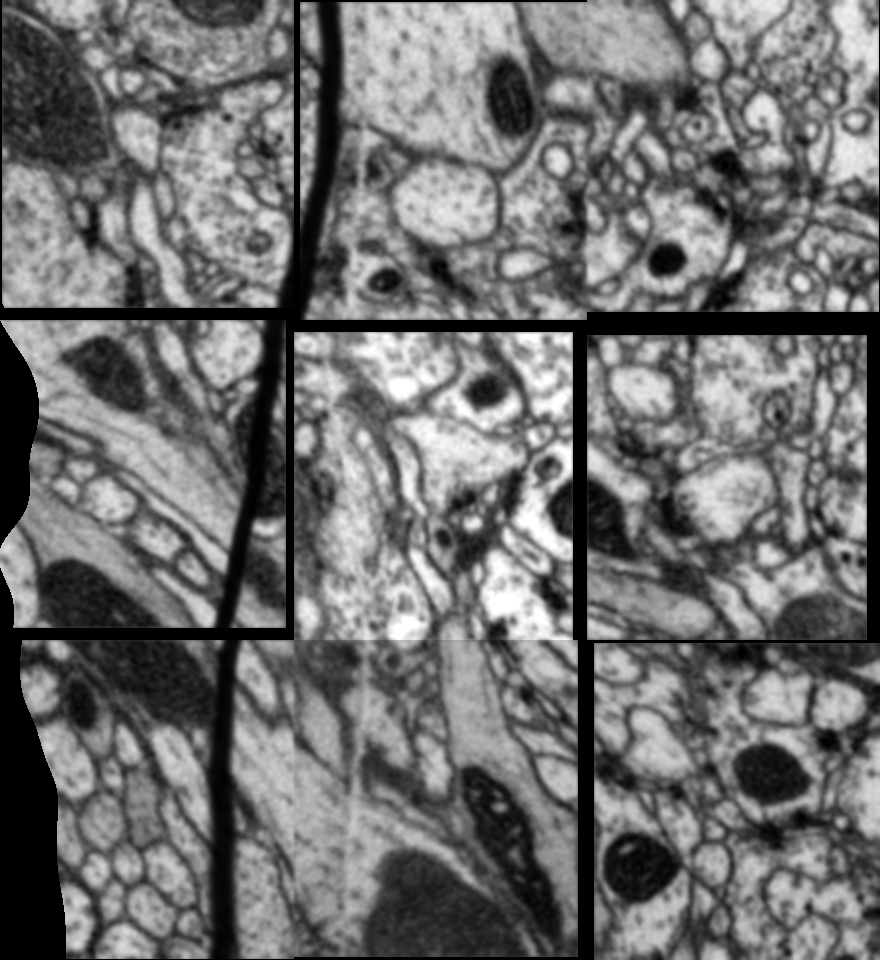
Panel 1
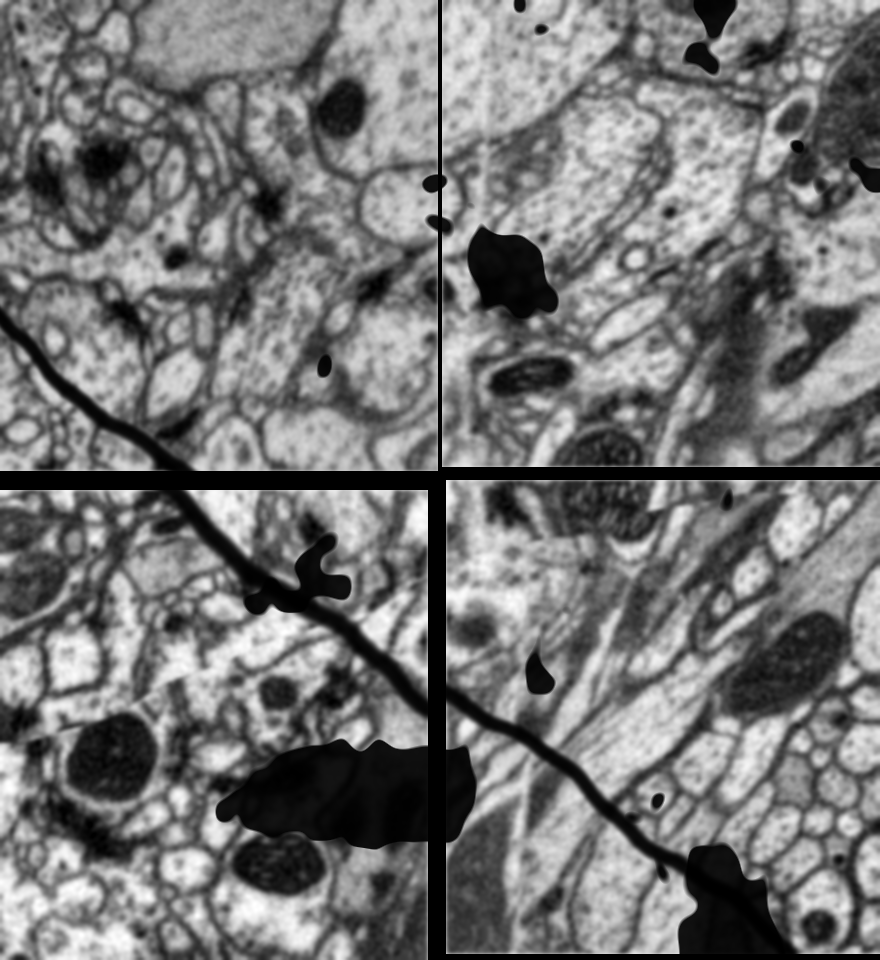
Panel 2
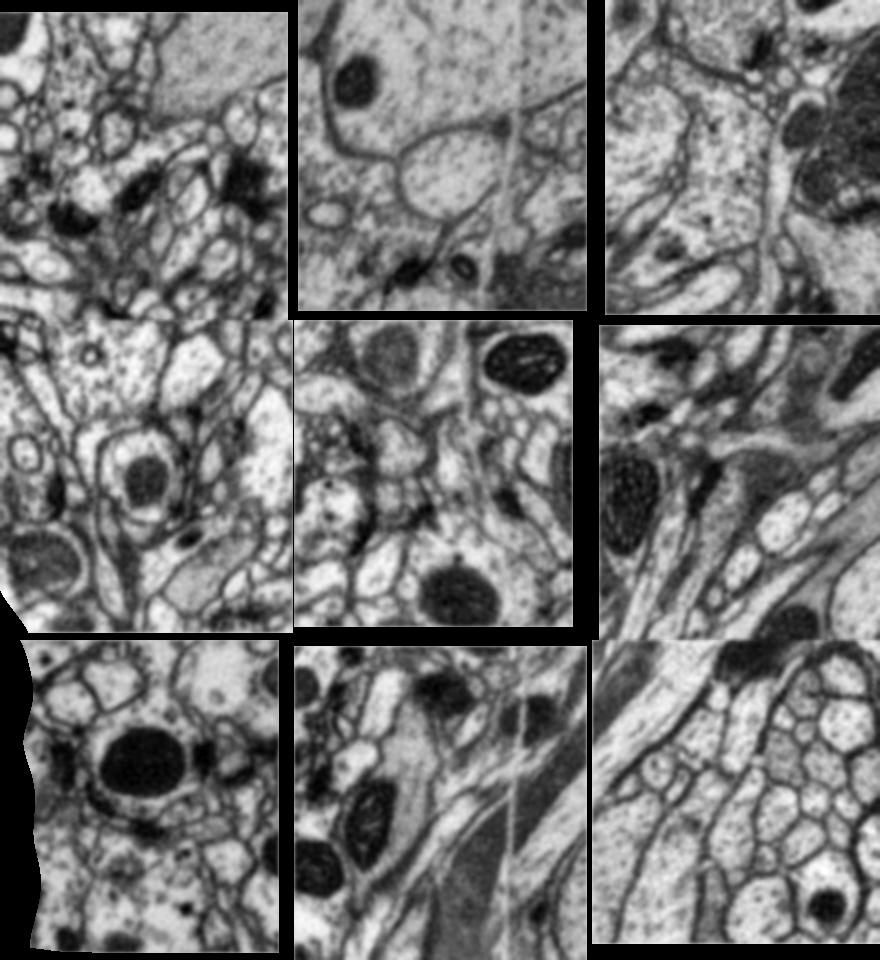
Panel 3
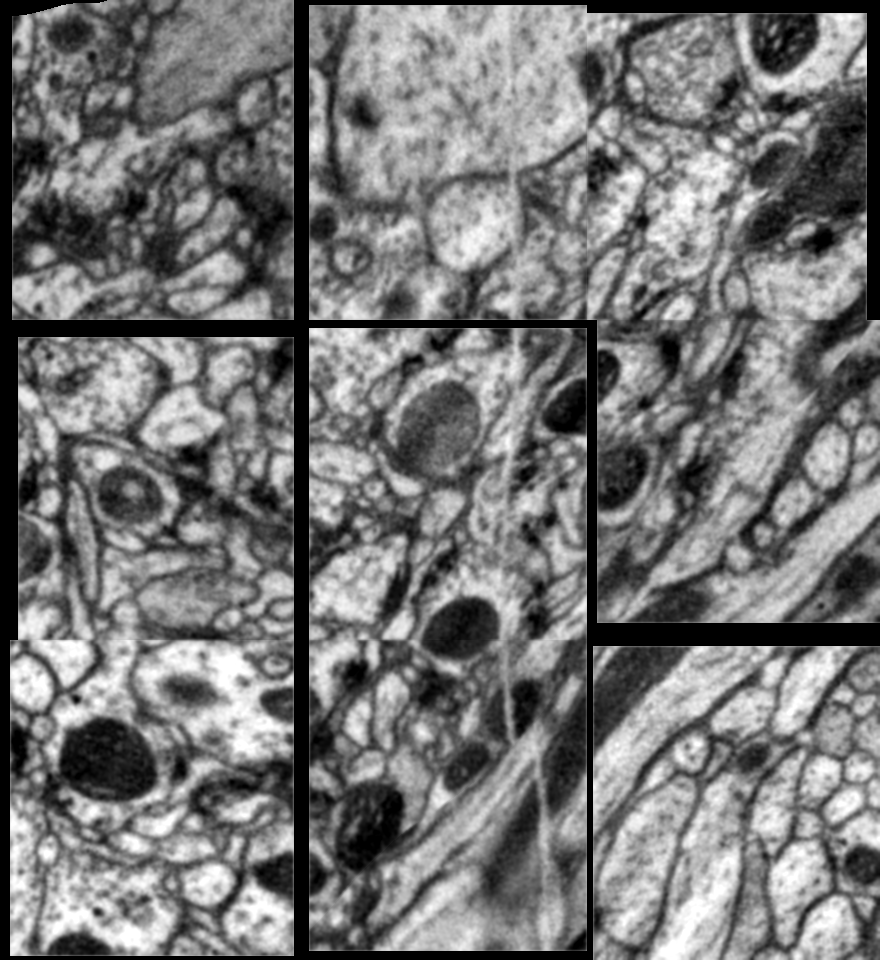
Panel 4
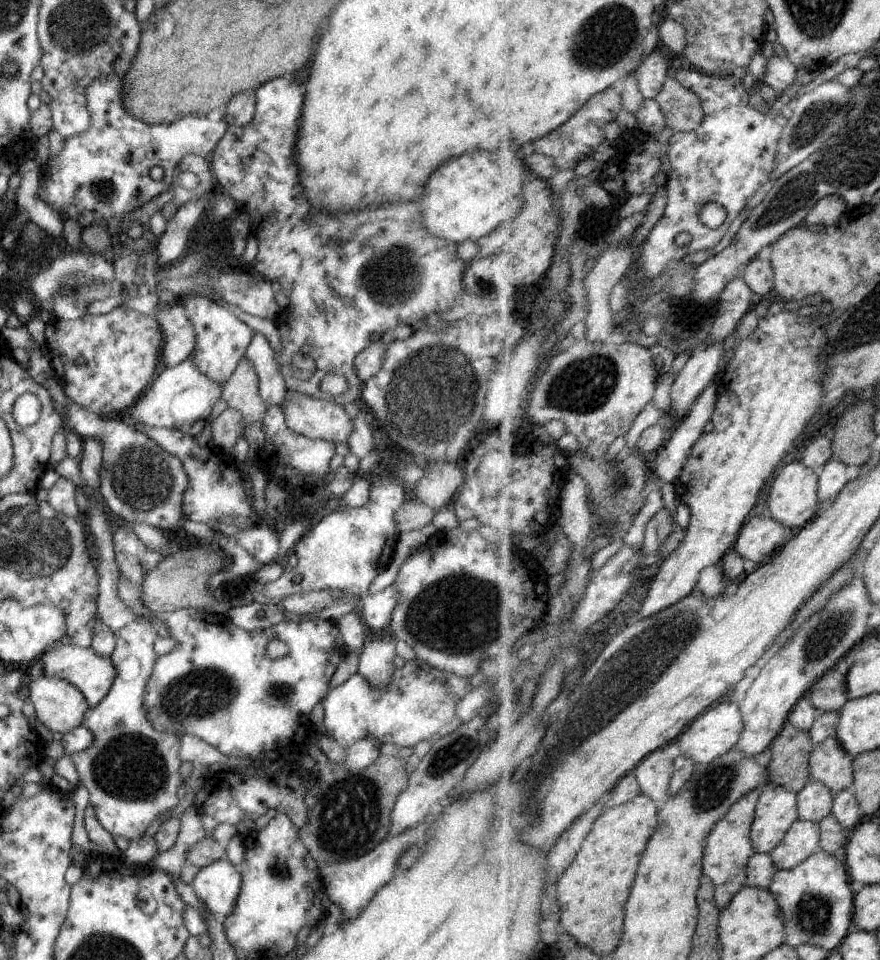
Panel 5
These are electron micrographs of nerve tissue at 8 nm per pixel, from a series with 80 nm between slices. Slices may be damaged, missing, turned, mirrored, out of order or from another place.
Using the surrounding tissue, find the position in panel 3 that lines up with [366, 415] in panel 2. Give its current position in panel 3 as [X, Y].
[387, 383]

